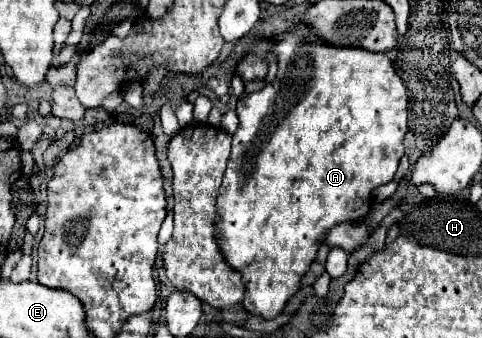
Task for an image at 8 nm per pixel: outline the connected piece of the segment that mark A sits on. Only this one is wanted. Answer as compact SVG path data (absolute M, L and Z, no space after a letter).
M299 20L291 28L293 32L281 34L273 42L273 54L279 60L279 72L275 82L267 84L263 90L253 92L243 96L237 102L237 116L239 116L239 128L233 134L233 150L227 162L227 170L223 176L223 184L219 188L219 200L217 200L217 244L221 246L221 254L225 256L225 262L237 270L243 278L245 284L245 296L241 306L245 312L253 316L261 316L265 320L275 318L277 314L283 312L287 300L301 288L301 278L309 272L311 262L317 256L319 244L327 238L329 230L341 222L351 222L351 220L361 220L369 212L369 202L371 202L371 192L379 184L387 184L393 180L397 164L403 156L403 138L407 132L407 90L395 68L391 66L389 58L385 54L375 54L367 52L363 48L335 48L323 44L305 24Z

